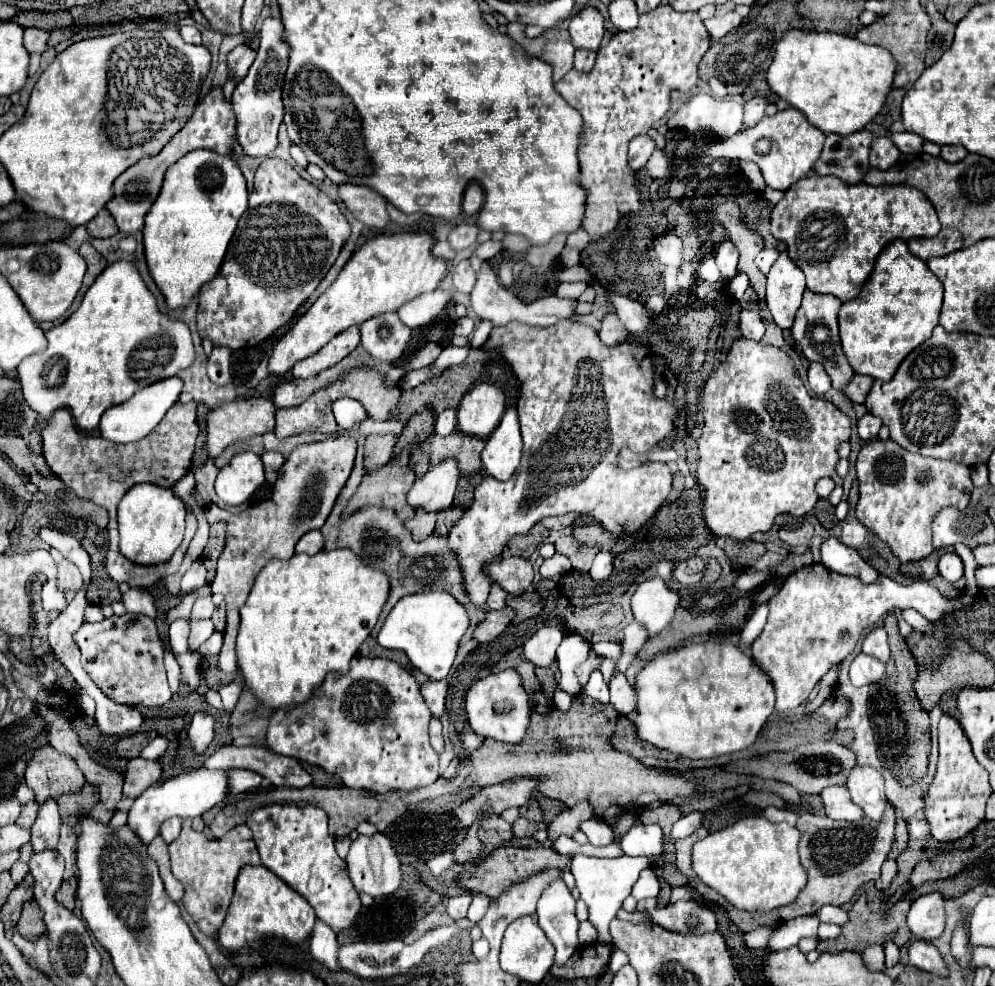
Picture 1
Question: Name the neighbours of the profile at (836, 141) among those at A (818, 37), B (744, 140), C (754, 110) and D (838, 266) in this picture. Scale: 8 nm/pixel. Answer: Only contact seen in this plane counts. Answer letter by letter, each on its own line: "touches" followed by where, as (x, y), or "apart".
A: touches (844, 135)
B: touches (820, 153)
C: apart
D: touches (838, 177)

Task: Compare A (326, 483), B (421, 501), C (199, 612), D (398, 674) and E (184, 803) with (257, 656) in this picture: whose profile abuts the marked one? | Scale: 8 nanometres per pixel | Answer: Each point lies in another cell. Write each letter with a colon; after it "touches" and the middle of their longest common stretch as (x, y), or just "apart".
A: touches (243, 605)
B: apart
C: apart
D: touches (318, 687)
E: apart

